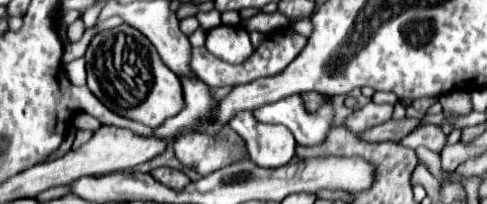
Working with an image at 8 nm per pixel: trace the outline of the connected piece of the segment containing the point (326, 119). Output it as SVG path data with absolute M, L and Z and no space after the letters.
M290 95L280 101L254 109L254 117L260 123L284 125L292 131L298 145L320 145L326 141L328 131L334 125L334 103L328 99L322 107L310 113L300 95Z

